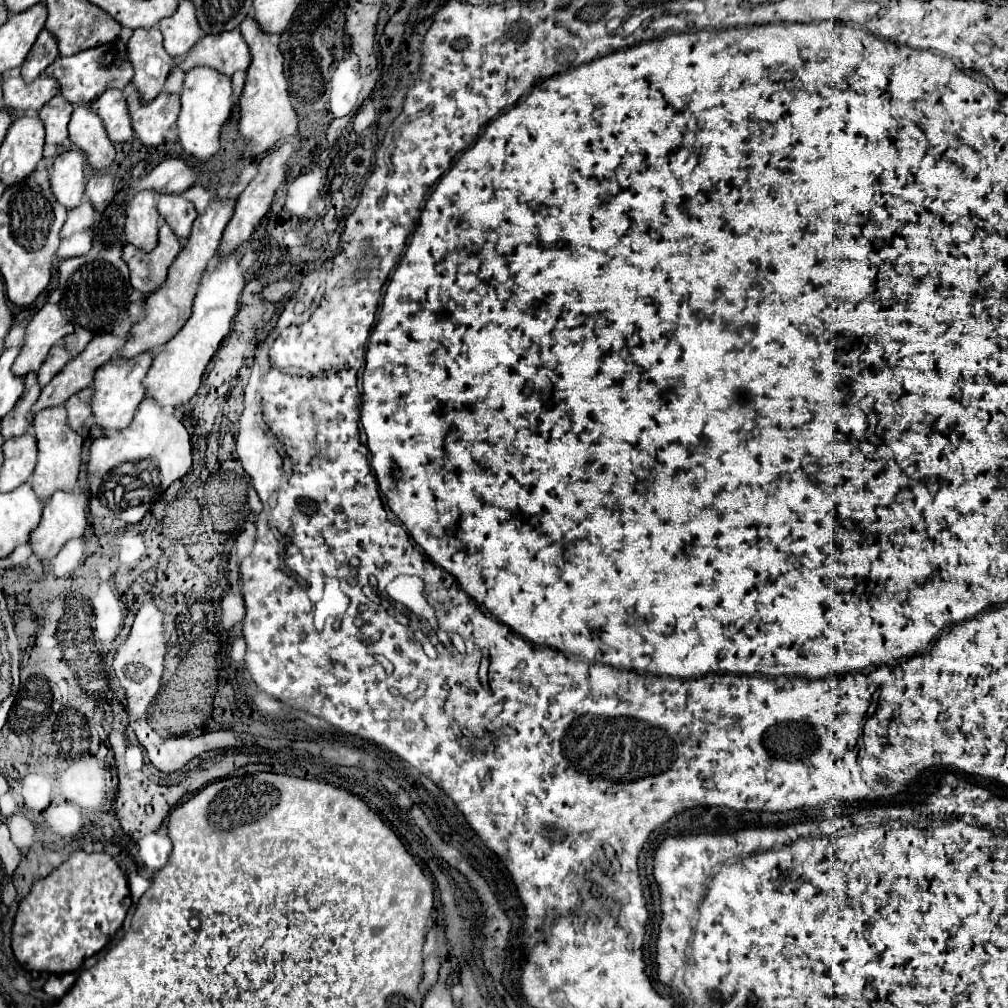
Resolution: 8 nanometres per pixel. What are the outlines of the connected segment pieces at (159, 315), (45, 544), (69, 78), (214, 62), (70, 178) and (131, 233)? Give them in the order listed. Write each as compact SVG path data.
M213 197L209 201L205 213L195 219L191 235L187 237L181 253L177 255L177 261L173 261L173 265L169 267L169 277L167 277L165 285L161 289L157 289L157 293L147 297L147 303L145 303L147 315L139 323L133 325L133 329L131 329L133 337L125 343L125 347L121 349L119 355L135 357L141 351L157 351L187 323L187 319L193 313L193 299L197 295L201 277L207 269L207 263L215 257L215 253L221 245L221 235L233 215L233 207L235 207L235 199Z
M57 491L43 509L39 529L31 533L31 547L39 559L51 559L73 537L83 535L89 523L89 491Z
M119 37L109 45L99 45L99 47L93 47L93 49L85 49L81 53L71 55L71 57L57 57L45 69L45 73L59 81L61 95L77 107L79 103L89 105L105 89L125 89L125 85L129 85L131 79L133 79L133 65L129 63L129 57L127 57L127 41L123 41Z
M233 29L219 35L205 35L201 41L197 41L195 51L181 63L181 69L187 71L193 65L209 65L231 77L235 71L247 71L249 63L249 47L241 31Z
M79 149L63 151L53 165L53 193L61 205L73 209L81 203L85 193L85 155Z
M147 189L135 193L127 203L125 213L125 241L143 249L151 251L157 245L159 233L159 211L157 211L157 193Z

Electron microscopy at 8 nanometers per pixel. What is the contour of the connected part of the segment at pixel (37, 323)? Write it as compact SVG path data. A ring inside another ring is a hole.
M43 305L25 333L25 349L21 349L21 357L13 363L13 371L27 375L29 371L37 371L41 363L47 359L47 353L53 345L57 345L63 337L73 331L73 325L65 319L59 305Z

